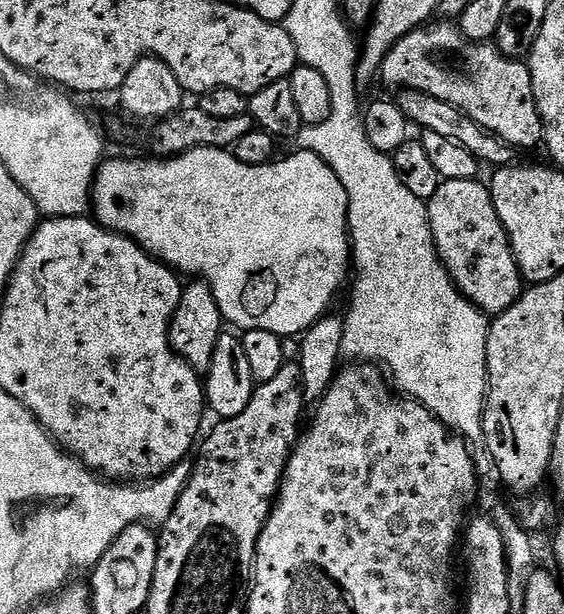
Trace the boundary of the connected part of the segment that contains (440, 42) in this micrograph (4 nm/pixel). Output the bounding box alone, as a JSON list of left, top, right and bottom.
[381,23,543,150]

